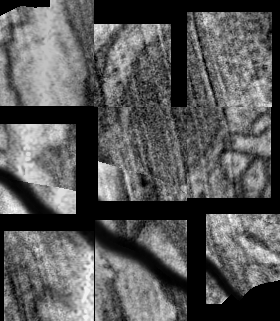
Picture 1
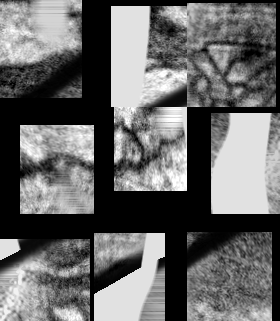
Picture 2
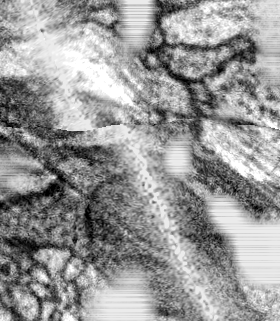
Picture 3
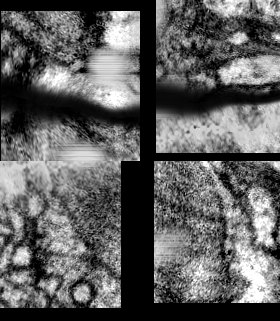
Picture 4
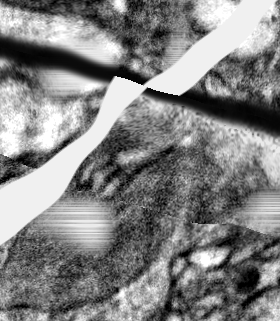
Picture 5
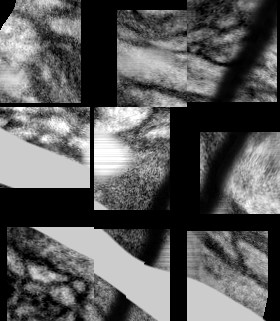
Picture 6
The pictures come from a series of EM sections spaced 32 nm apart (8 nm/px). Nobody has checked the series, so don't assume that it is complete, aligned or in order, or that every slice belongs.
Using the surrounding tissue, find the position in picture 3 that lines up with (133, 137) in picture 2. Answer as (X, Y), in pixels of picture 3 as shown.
(159, 48)

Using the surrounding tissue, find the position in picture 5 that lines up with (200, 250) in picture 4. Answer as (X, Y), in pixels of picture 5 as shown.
(32, 263)

